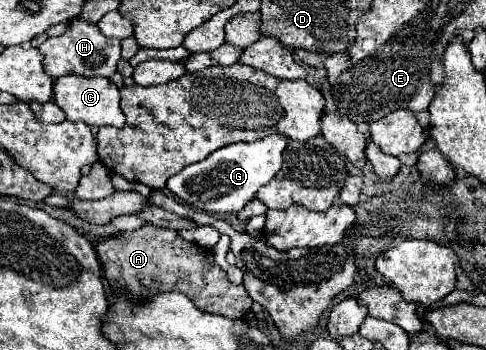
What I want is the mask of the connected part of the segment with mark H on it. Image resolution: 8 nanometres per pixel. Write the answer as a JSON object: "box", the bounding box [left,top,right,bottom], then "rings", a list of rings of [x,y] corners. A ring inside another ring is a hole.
{"box":[39,17,121,79],"rings":[[[81,17],[73,19],[63,35],[49,37],[39,49],[45,55],[45,71],[53,79],[59,79],[69,73],[83,77],[111,77],[117,71],[117,63],[121,59],[121,41],[105,37],[95,23],[89,23]]]}

